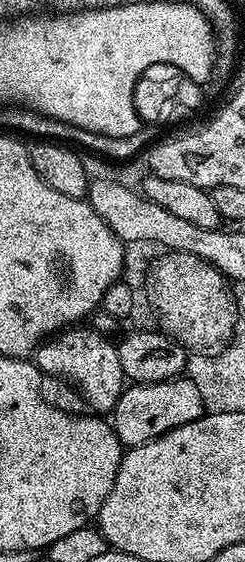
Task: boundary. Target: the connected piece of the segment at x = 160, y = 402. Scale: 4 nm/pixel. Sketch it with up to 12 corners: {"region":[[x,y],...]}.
{"region":[[181,376],[125,385],[110,421],[121,446],[203,418]]}

